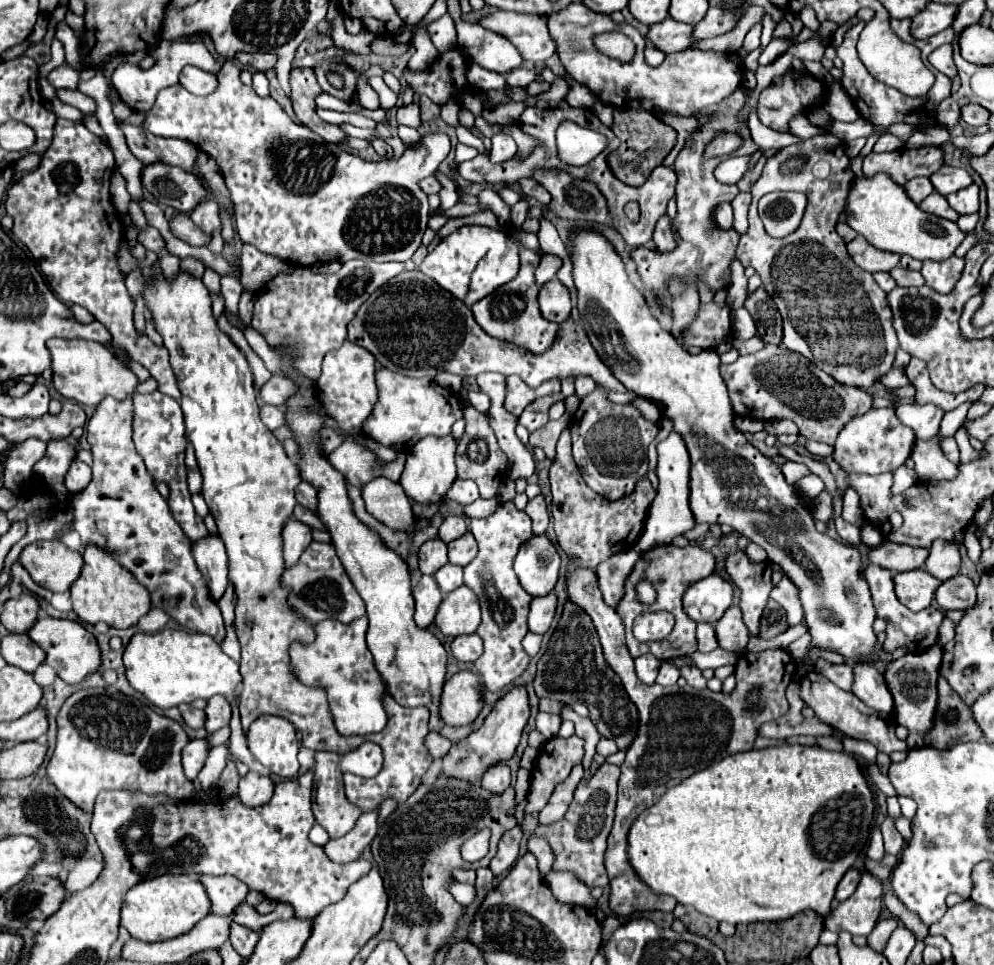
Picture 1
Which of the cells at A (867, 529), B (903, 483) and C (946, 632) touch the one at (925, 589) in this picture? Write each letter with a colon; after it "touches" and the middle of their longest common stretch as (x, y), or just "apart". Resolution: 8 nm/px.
A: apart
B: apart
C: apart

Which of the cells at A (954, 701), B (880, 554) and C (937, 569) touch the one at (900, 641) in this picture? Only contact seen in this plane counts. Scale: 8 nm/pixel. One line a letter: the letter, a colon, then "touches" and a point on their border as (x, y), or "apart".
A: apart
B: touches (882, 567)
C: apart

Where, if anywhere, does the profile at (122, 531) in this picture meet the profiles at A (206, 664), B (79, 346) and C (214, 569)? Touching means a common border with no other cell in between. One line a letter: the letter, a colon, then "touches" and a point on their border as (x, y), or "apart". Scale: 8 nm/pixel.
A: touches (203, 634)
B: touches (114, 397)
C: touches (202, 575)

